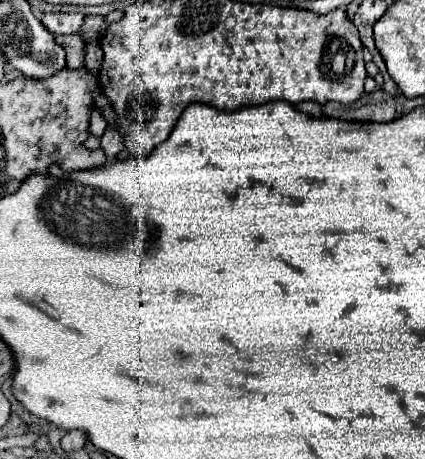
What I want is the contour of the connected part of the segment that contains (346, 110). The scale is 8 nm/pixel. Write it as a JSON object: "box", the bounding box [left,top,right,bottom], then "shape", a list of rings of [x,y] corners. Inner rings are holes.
{"box":[323,89,395,123],"shape":[[[377,89],[371,95],[365,95],[357,103],[345,105],[339,103],[325,103],[323,115],[331,119],[343,119],[343,121],[375,121],[375,123],[389,123],[395,119],[395,101],[385,91]]]}

